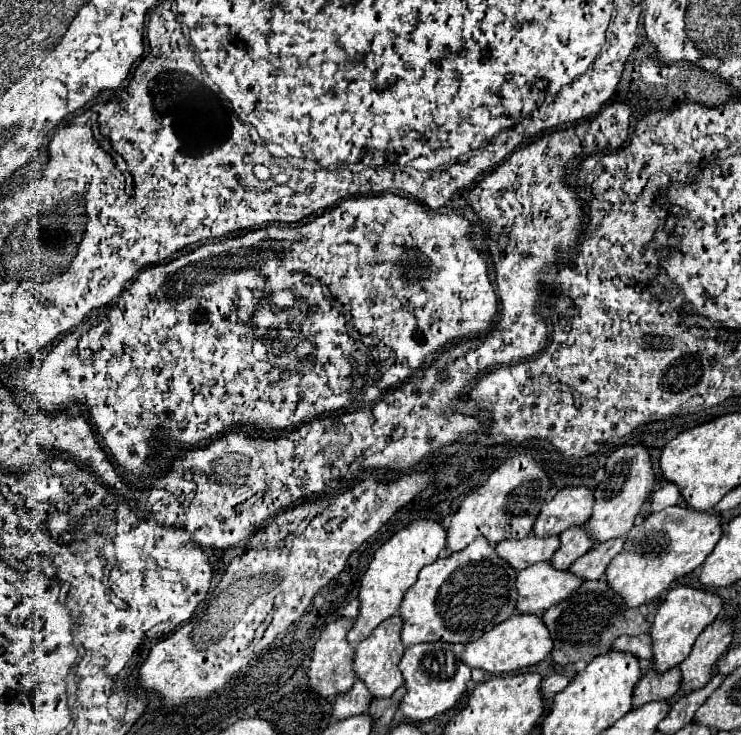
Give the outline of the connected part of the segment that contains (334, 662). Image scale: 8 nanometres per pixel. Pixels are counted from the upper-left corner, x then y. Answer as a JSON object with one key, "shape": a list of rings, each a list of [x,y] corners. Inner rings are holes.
{"shape":[[[346,617],[332,621],[314,645],[312,661],[310,661],[310,669],[308,669],[308,681],[316,689],[316,693],[320,693],[322,697],[336,697],[338,693],[346,693],[356,681],[354,649],[346,639],[346,635],[354,623],[356,623],[356,619],[346,619]]]}

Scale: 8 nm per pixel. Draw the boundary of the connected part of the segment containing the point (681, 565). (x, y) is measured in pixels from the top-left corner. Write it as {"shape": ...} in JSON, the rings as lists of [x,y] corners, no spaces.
{"shape":[[[682,505],[654,511],[642,525],[630,529],[622,553],[616,555],[606,569],[606,581],[624,597],[628,607],[640,607],[642,603],[658,599],[676,579],[702,565],[720,537],[722,517],[714,511],[706,513]]]}

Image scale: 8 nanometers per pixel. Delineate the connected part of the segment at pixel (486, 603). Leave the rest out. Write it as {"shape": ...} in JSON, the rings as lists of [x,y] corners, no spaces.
{"shape":[[[476,537],[466,549],[422,567],[418,581],[410,587],[400,607],[400,617],[404,619],[402,643],[406,647],[426,641],[468,645],[482,637],[516,611],[516,577],[518,571],[510,567],[484,537]]]}

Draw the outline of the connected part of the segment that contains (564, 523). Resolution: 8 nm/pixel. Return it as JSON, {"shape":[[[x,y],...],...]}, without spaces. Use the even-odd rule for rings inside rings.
{"shape":[[[586,485],[578,487],[564,487],[542,505],[542,511],[536,519],[534,533],[538,537],[560,535],[566,527],[586,523],[592,515],[594,507],[594,493]]]}

